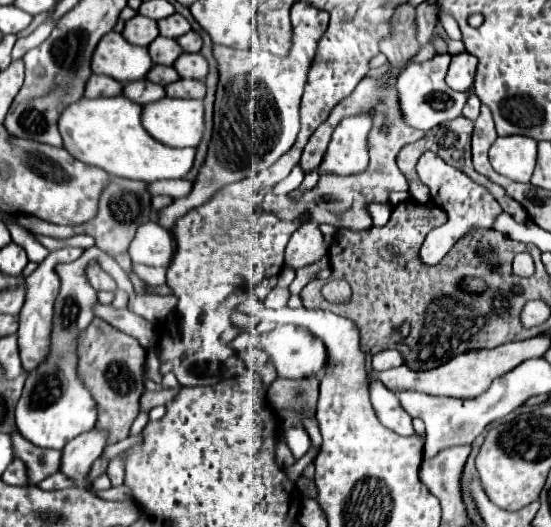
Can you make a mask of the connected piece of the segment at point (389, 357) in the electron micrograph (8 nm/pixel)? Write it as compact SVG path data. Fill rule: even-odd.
M388 349L388 351L380 351L376 355L372 355L372 369L374 371L386 371L386 369L392 369L392 367L400 367L404 365L404 359L398 351L394 349Z

